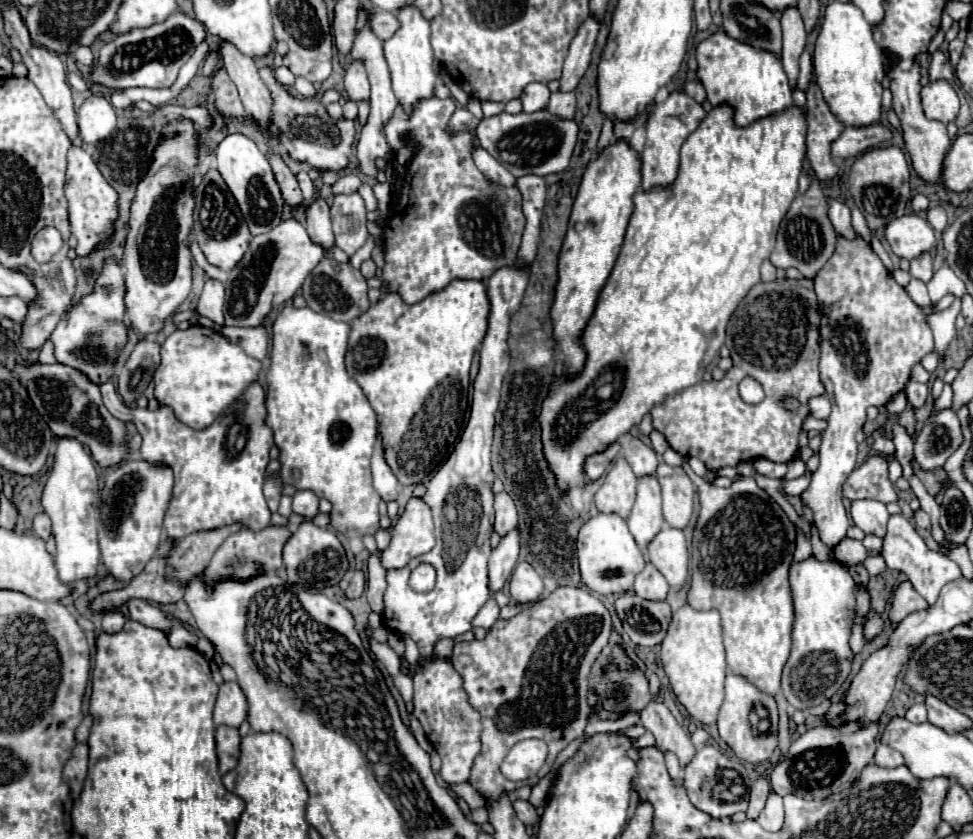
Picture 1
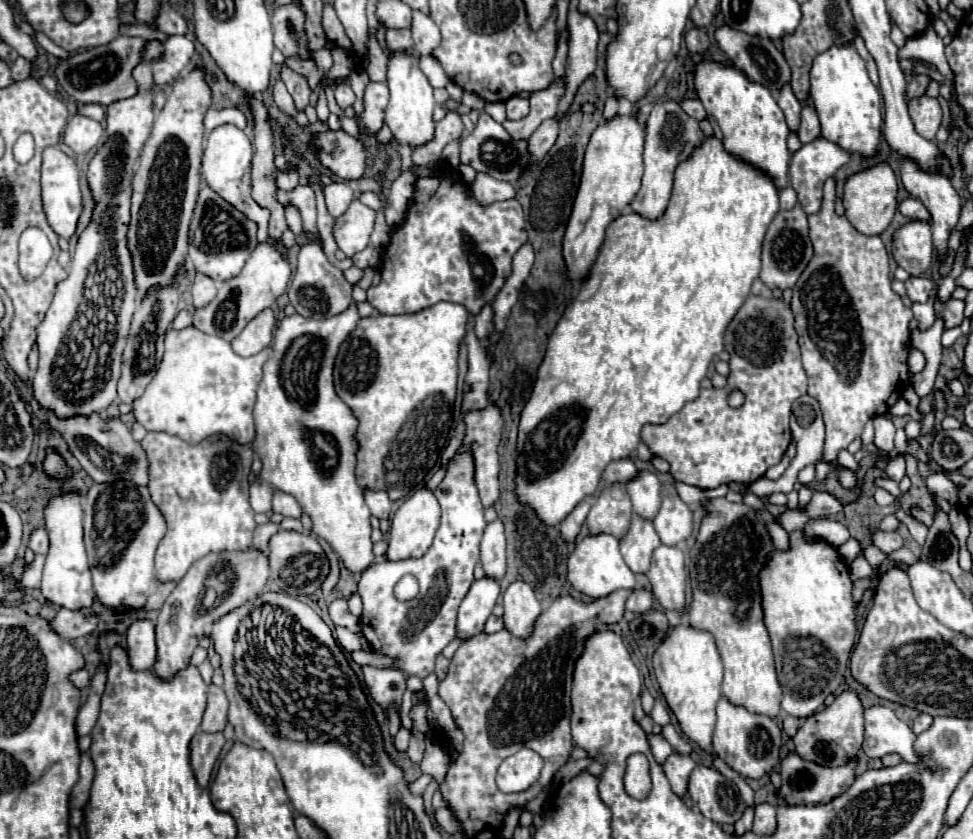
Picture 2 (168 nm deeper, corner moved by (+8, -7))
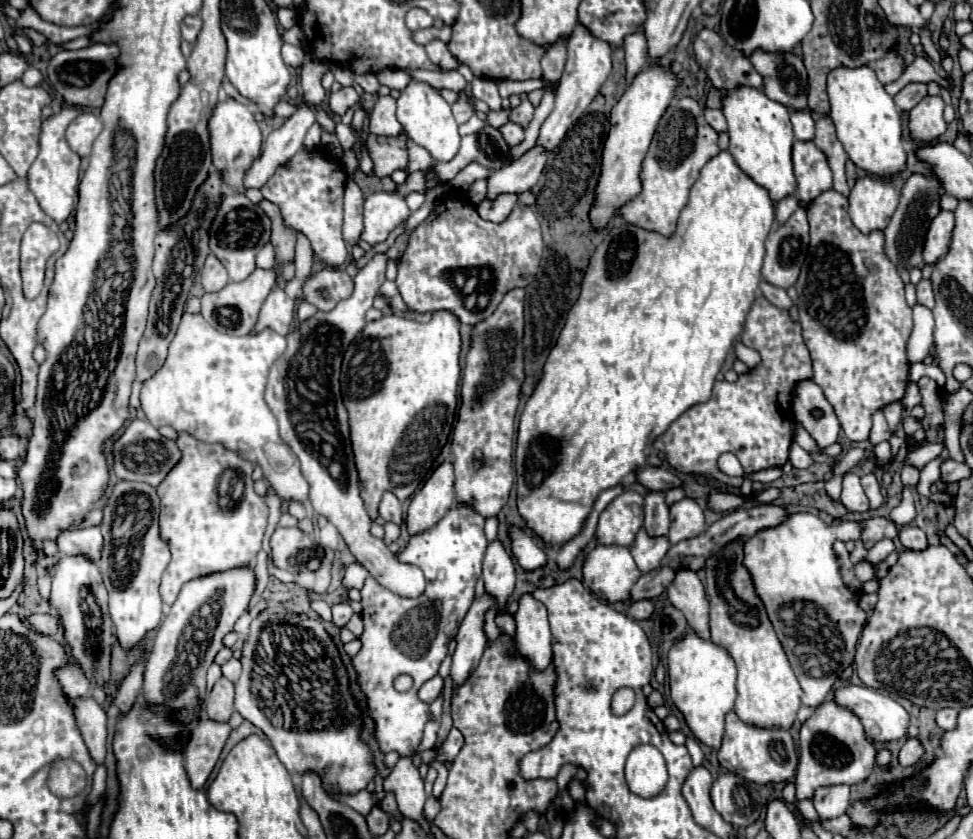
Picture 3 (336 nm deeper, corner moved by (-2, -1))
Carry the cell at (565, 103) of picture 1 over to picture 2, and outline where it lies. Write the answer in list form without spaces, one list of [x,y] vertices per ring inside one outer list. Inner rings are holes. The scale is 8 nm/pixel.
[[[556,119],[544,121],[536,129],[536,133],[532,133],[532,137],[528,139],[528,153],[532,153],[530,169],[534,169],[538,165],[538,161],[550,151],[550,147],[556,143],[556,137],[558,137],[558,121]]]

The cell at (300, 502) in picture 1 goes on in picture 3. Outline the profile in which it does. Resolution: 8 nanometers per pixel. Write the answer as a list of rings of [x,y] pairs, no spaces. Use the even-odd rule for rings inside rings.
[[[184,313],[178,333],[170,345],[168,359],[162,369],[144,381],[142,385],[142,411],[146,419],[154,427],[170,425],[176,431],[186,431],[204,443],[222,443],[224,447],[238,451],[244,459],[258,463],[264,471],[268,483],[276,489],[276,493],[286,501],[298,501],[302,505],[308,503],[308,483],[300,473],[298,459],[290,447],[278,435],[278,421],[264,401],[264,387],[268,381],[268,369],[286,351],[286,339],[274,331],[262,331],[262,335],[246,335],[246,337],[230,337],[226,333],[216,331],[202,315]]]

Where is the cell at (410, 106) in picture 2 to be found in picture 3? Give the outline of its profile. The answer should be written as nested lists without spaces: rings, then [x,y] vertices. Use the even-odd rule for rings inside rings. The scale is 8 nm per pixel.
[[[412,79],[402,89],[400,99],[396,103],[398,103],[396,117],[404,125],[408,137],[412,141],[416,141],[418,145],[422,145],[436,161],[450,161],[456,155],[456,151],[460,147],[458,125],[456,125],[456,121],[452,117],[450,105],[446,103],[446,99],[440,95],[440,91],[436,87]]]

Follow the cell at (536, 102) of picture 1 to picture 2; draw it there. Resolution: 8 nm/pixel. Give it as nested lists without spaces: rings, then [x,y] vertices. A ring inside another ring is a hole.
[[[512,97],[506,101],[506,113],[508,119],[522,119],[528,115],[528,99],[520,99],[520,97]]]

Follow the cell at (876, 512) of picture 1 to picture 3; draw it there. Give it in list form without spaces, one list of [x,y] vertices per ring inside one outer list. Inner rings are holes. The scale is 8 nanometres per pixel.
[[[904,525],[904,527],[900,527],[900,531],[898,531],[898,539],[900,539],[900,543],[902,543],[906,549],[922,551],[922,549],[928,547],[924,531],[918,529],[916,525]]]

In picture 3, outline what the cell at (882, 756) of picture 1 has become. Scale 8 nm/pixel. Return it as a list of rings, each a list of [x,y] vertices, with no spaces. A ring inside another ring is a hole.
[[[908,739],[904,743],[904,747],[900,749],[900,765],[908,767],[908,765],[914,765],[920,757],[922,757],[922,745],[918,739]]]

